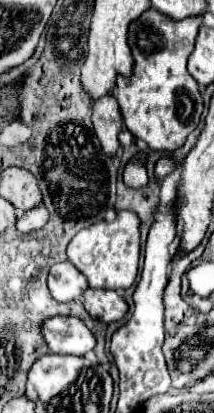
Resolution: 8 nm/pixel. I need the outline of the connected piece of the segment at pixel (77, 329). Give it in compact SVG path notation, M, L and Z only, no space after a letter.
M56 315L40 325L40 335L50 353L56 355L84 355L94 349L96 339L92 331L78 317Z

